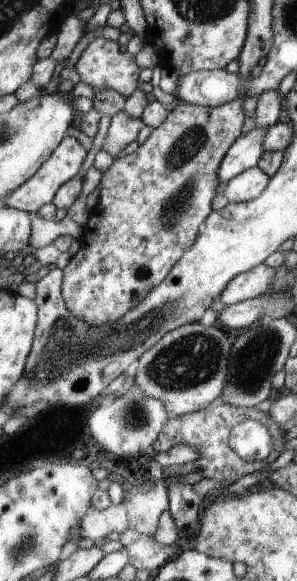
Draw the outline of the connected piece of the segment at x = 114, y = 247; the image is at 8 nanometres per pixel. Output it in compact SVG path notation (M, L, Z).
M236 97L232 101L226 101L224 105L212 108L191 105L185 102L176 105L172 111L166 113L164 121L156 129L152 129L144 142L140 145L138 144L138 147L132 153L114 159L110 167L101 174L100 199L92 208L92 214L88 216L86 223L81 226L83 235L78 240L80 248L70 257L70 261L61 270L60 293L62 299L64 299L66 309L74 317L86 321L88 325L106 325L106 323L112 323L112 321L120 319L132 305L136 305L140 301L140 297L144 299L144 293L148 293L154 285L158 285L166 277L166 273L180 259L180 255L192 245L192 241L196 239L204 219L211 213L210 203L212 203L212 197L216 194L216 187L219 184L218 179L216 179L216 167L218 167L220 159L224 157L226 149L241 135L240 127L242 127L244 121L244 115L242 114L242 102L244 99L244 97Z

